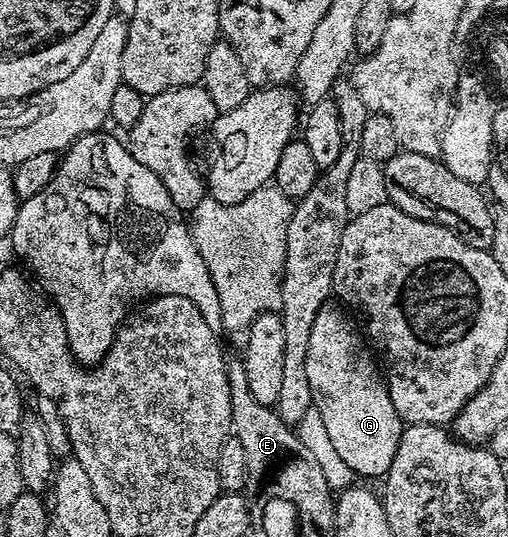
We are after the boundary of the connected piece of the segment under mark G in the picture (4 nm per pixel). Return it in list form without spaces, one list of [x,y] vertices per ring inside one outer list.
[[[328,304],[321,312],[317,312],[317,320],[313,320],[313,333],[309,335],[305,372],[309,376],[311,401],[317,412],[321,412],[321,421],[325,424],[325,432],[329,441],[333,443],[333,448],[337,448],[337,456],[341,456],[341,460],[349,464],[352,475],[382,479],[393,464],[393,456],[397,452],[397,444],[403,435],[405,423],[400,418],[397,408],[393,408],[393,400],[387,391],[384,375],[377,362],[375,367],[375,362],[371,359],[372,351],[364,335],[357,326],[355,331],[354,324],[346,318],[348,315],[342,309],[334,310],[333,306]]]

